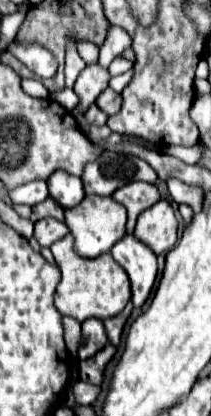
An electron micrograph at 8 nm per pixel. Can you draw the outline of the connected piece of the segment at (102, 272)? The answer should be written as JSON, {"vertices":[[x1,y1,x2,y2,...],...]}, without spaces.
{"vertices":[[67,234,59,242,51,246,51,252,55,256,55,262,61,270,61,282,55,292,55,306,63,316,71,316,79,322,87,318,111,318,119,314,127,302,131,300,131,286,129,286,129,276,127,272,111,258,109,252,97,256,97,258,81,258,73,250,73,236]]}

